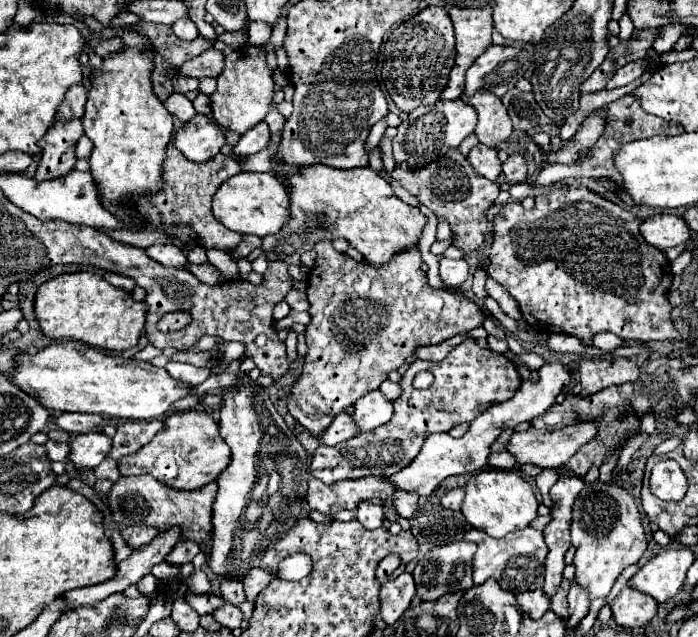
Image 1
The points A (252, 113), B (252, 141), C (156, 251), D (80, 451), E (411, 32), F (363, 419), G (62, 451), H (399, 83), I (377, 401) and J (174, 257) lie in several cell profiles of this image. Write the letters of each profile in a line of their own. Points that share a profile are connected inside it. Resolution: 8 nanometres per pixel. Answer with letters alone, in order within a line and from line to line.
A
B
C J
D
E H
F I
G

